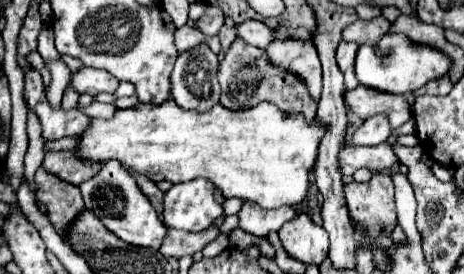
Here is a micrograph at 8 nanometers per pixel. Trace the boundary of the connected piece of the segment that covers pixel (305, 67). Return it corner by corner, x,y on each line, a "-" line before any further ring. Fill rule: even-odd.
274,39
266,47
266,55
272,67
282,67
298,75
310,89
310,97
314,101
320,99
322,67
320,67
316,47
312,43
302,43
298,39
286,39
286,41

